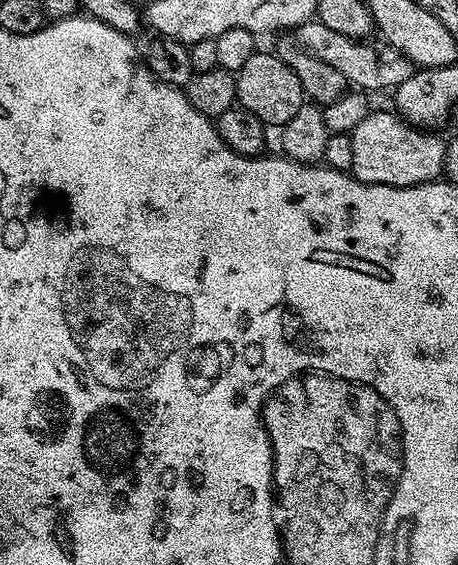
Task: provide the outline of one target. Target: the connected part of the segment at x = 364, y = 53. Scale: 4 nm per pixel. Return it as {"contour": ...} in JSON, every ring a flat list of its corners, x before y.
{"contour":[[316,18,306,20,304,24,298,24,295,29,295,39,297,44,315,58,335,66,354,89,364,90,369,94,385,91,388,93,390,90,395,90,403,82,407,82,407,78,411,78,415,70,413,63,403,54,399,54,399,50,395,50,391,45,384,42,373,45,369,44,373,42,353,40,347,34,338,34,330,27,323,26]]}

